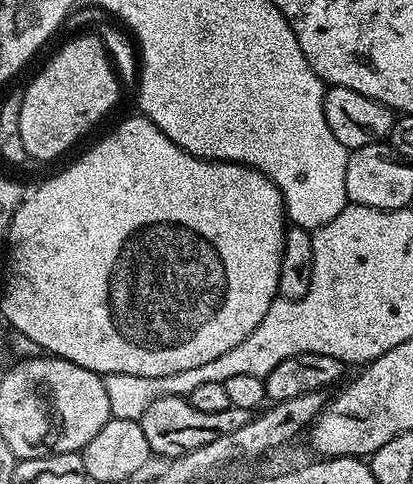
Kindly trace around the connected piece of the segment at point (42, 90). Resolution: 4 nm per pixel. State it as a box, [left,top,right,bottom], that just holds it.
[21,33,119,160]

